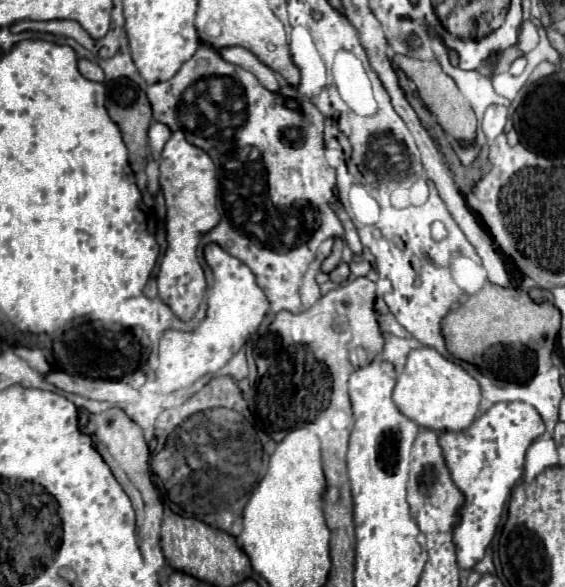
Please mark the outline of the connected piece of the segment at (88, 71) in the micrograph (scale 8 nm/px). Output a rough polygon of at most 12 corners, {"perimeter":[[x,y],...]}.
{"perimeter":[[79,60],[81,76],[93,82],[105,80],[103,70],[95,62]]}

